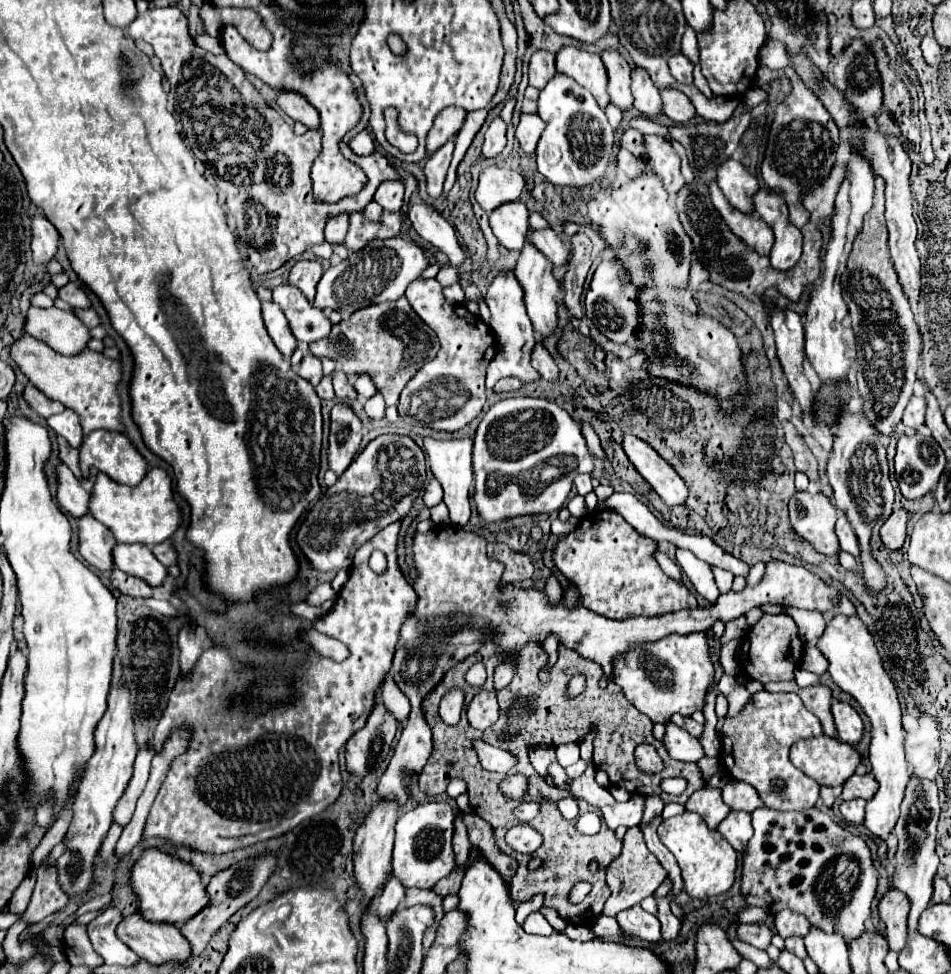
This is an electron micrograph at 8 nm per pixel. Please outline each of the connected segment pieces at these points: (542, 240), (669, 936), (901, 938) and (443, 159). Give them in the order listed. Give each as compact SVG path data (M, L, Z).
M552 229L530 231L528 239L534 241L534 245L538 245L538 249L542 249L542 253L546 253L546 257L552 261L554 267L562 267L568 263L568 249L556 231L552 231Z
M658 897L656 903L658 903L658 915L656 915L656 917L658 917L660 923L662 923L662 937L664 937L666 941L674 941L674 939L678 937L678 933L680 933L682 923L672 915L670 903L666 901L666 897Z
M890 889L882 901L880 901L880 917L886 923L886 939L892 951L902 951L908 943L908 913L910 913L910 901L908 897L898 891Z
M448 141L444 147L432 153L424 165L424 177L430 197L438 197L442 193L442 183L446 177L446 169L452 161L452 151L454 151L454 141Z

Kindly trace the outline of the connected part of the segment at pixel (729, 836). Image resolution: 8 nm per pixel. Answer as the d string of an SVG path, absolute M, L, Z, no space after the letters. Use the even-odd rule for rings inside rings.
M730 811L726 819L722 819L722 825L718 825L718 831L726 837L726 841L738 851L744 853L746 841L752 837L752 825L750 825L750 813L742 811Z

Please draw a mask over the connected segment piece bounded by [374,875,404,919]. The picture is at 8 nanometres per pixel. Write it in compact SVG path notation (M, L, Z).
M392 875L392 877L386 881L380 897L374 901L374 903L376 903L376 905L374 905L374 911L384 919L384 917L388 917L390 911L398 909L398 905L400 905L402 899L404 899L404 887L402 887L400 881Z

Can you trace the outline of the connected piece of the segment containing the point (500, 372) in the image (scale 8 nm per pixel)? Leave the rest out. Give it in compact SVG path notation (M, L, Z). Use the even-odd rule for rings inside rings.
M512 269L508 271L500 271L492 285L488 287L488 293L484 297L490 313L492 313L492 331L500 343L500 351L498 351L498 357L492 359L492 363L488 365L488 377L486 377L485 386L490 390L496 384L496 381L500 377L518 377L522 383L526 381L534 381L534 379L540 379L538 377L538 371L534 371L534 367L530 365L530 355L532 355L532 349L536 345L536 339L534 339L534 329L532 329L532 323L526 315L526 307L524 307L524 291L514 275Z

